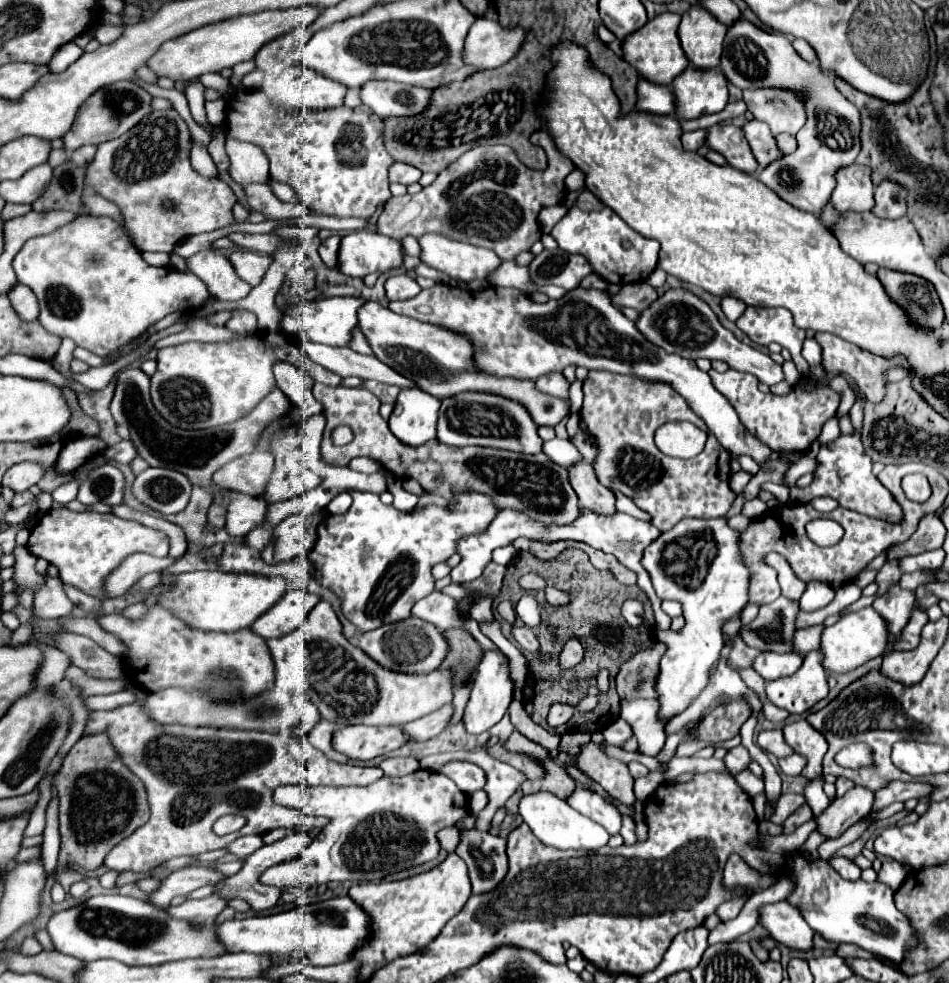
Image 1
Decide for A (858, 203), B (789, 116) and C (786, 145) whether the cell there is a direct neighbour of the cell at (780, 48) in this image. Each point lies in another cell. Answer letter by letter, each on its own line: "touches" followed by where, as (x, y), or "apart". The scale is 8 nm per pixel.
A: touches (835, 180)
B: touches (787, 91)
C: touches (796, 147)

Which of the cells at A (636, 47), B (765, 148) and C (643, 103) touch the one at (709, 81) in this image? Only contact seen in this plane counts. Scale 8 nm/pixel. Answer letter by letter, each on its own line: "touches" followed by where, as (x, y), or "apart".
A: touches (679, 74)
B: apart
C: touches (674, 99)

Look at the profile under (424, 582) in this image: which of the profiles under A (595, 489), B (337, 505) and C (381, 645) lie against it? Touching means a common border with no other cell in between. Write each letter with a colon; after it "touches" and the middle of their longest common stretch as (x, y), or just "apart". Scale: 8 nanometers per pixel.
A: touches (475, 491)
B: touches (348, 507)
C: touches (385, 624)

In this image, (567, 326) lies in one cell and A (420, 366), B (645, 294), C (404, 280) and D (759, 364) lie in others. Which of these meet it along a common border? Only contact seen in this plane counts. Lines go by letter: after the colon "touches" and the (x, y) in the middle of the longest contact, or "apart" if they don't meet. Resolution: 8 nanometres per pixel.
A: touches (468, 336)
B: touches (613, 304)
C: touches (407, 298)
D: touches (661, 346)

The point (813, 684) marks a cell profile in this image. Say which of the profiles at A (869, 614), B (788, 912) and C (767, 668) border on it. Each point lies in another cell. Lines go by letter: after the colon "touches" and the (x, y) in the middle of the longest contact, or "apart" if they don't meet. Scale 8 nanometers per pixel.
A: touches (822, 663)
B: apart
C: touches (789, 674)

